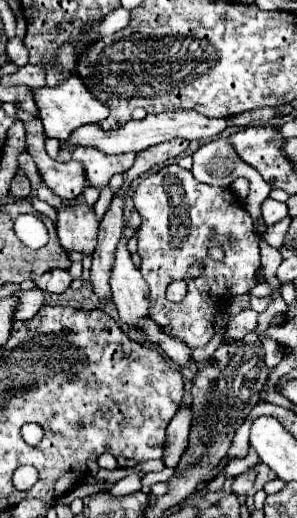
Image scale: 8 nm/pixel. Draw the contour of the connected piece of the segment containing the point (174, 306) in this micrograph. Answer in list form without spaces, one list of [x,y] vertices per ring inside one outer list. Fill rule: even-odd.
[[[177,164],[163,166],[159,172],[147,176],[135,188],[133,204],[143,220],[137,240],[139,256],[143,260],[139,270],[149,284],[149,316],[159,326],[169,326],[169,334],[187,346],[205,346],[213,338],[213,312],[219,306],[219,302],[213,300],[249,294],[257,284],[257,272],[261,268],[261,236],[253,228],[249,212],[231,188],[197,182],[189,170]],[[213,232],[217,232],[219,242],[223,244],[223,262],[215,262],[207,256],[205,244]],[[195,262],[203,264],[203,274],[187,278],[187,272]],[[173,280],[187,282],[187,296],[181,302],[169,302],[165,298],[165,290]]]

